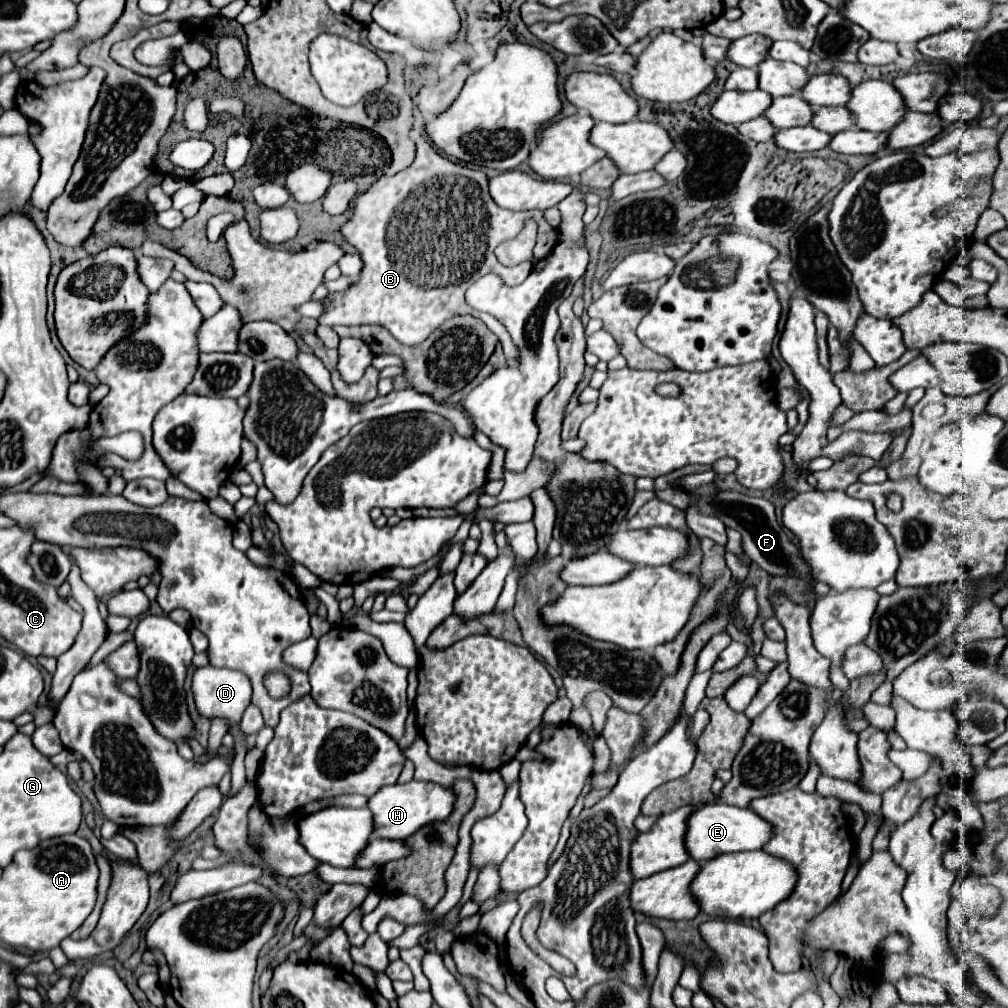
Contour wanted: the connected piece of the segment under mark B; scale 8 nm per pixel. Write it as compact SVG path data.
M423 135L417 139L417 157L407 169L403 169L401 173L393 177L381 177L379 181L369 185L367 191L359 193L353 199L351 217L343 223L341 235L361 255L363 269L349 289L339 293L329 293L323 299L323 315L319 317L319 323L329 327L333 327L335 323L337 325L383 325L403 345L417 345L425 341L425 337L429 337L429 333L433 333L449 317L469 313L473 317L479 317L497 335L499 343L503 345L505 357L515 359L517 351L513 349L511 337L509 333L505 333L505 327L495 317L489 317L489 313L481 313L469 307L465 301L465 291L469 285L473 285L473 281L489 273L499 275L509 287L515 287L527 279L527 275L531 273L531 263L503 267L493 255L493 249L501 241L515 237L519 233L525 219L535 219L539 225L537 245L533 249L535 259L545 259L553 251L553 247L557 245L557 231L545 221L541 211L517 213L517 211L501 209L489 195L487 175L483 171L471 171L471 169L463 169L461 165L453 165L453 163L449 165L449 163L451 161L443 159L433 149L431 141Z

